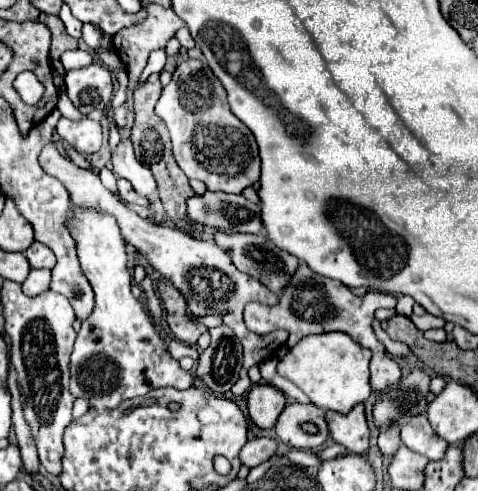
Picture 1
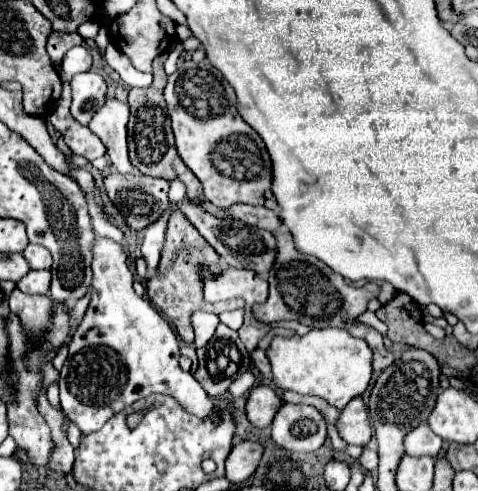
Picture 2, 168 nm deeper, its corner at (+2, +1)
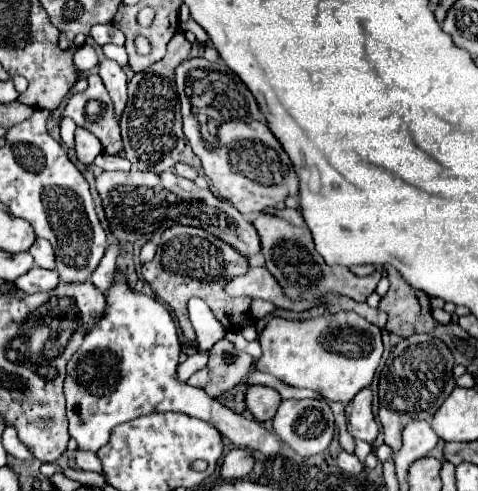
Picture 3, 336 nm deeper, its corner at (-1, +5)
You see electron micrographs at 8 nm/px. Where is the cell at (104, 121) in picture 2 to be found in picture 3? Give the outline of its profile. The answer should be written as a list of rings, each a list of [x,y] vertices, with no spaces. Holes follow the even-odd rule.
[[[102,59],[100,77],[102,77],[102,81],[104,81],[106,89],[108,89],[108,95],[110,95],[112,103],[114,103],[114,113],[116,113],[116,117],[120,117],[124,107],[126,107],[126,101],[128,101],[128,95],[126,95],[126,73],[116,61]]]

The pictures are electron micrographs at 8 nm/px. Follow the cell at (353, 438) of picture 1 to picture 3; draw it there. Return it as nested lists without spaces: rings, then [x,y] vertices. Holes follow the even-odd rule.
[[[362,389],[356,397],[346,405],[348,433],[356,439],[372,443],[378,437],[378,423],[372,415],[372,391]]]

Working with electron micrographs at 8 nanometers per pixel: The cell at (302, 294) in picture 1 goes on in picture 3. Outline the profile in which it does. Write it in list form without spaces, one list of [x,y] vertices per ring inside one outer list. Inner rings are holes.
[[[262,213],[254,221],[254,227],[262,241],[262,255],[266,259],[266,269],[276,277],[276,281],[284,289],[284,295],[292,301],[306,299],[306,301],[322,303],[326,293],[338,293],[338,295],[346,295],[354,301],[366,301],[366,297],[370,293],[374,293],[374,289],[382,277],[380,271],[374,271],[368,277],[356,277],[346,267],[328,267],[326,261],[320,257],[320,253],[316,253],[312,235],[306,227],[294,227],[288,221],[266,215],[266,213]]]

